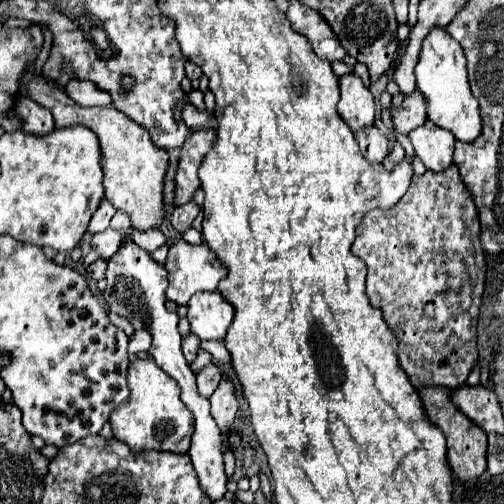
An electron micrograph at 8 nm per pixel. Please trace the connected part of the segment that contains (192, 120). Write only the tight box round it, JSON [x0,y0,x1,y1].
[181,104,213,130]

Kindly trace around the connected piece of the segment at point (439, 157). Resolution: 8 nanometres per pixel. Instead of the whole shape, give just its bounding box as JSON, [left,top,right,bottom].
[409,122,455,170]

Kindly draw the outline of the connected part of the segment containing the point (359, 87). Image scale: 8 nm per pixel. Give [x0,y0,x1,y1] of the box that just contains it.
[337,72,375,132]

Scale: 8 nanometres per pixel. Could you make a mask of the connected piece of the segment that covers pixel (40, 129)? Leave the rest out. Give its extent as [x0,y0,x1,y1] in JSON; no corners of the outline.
[15,96,53,134]

